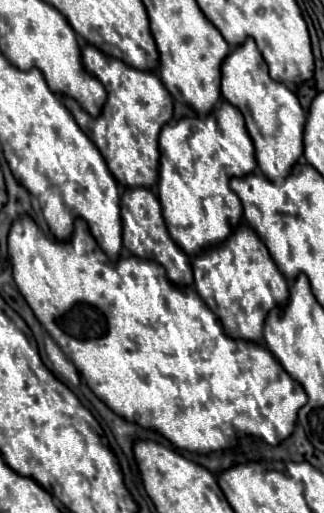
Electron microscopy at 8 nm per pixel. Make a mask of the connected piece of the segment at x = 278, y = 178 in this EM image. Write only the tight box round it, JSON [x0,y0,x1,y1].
[221,37,305,183]

